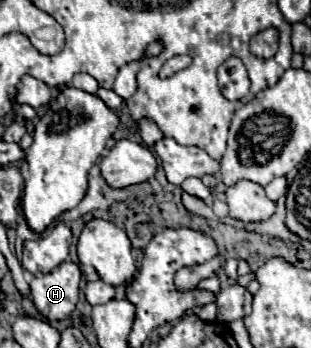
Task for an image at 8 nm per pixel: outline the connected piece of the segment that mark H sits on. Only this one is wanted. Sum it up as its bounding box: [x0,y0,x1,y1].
[30,262,80,320]

